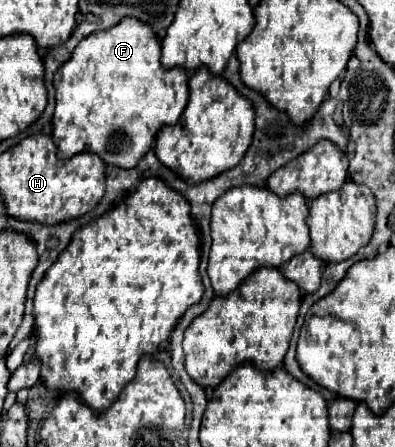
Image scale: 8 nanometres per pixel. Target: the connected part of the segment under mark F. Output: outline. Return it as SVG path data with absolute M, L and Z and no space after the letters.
M123 18L117 26L109 28L109 30L103 30L103 32L97 32L97 34L91 34L87 36L73 52L71 60L67 60L67 64L63 64L63 68L59 68L59 72L55 72L55 80L53 80L53 86L55 86L55 114L53 114L53 142L57 146L57 154L61 160L69 160L71 156L75 154L81 154L81 152L93 152L97 156L101 156L101 160L109 166L117 166L117 168L123 168L123 170L131 170L139 164L139 160L151 150L153 146L153 140L155 140L155 134L163 128L163 126L173 126L179 122L181 114L183 114L183 108L187 106L187 100L189 100L189 86L187 86L187 74L181 70L181 68L163 68L161 66L161 46L155 38L155 34L151 32L151 28L147 28L147 24L139 24L139 20L135 18Z

